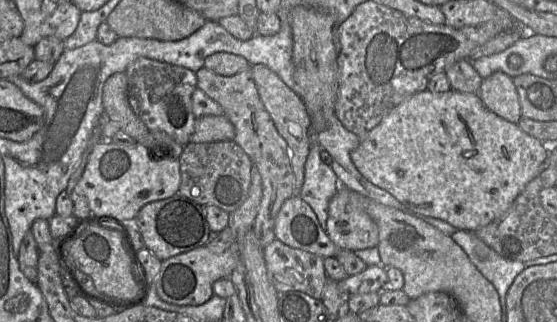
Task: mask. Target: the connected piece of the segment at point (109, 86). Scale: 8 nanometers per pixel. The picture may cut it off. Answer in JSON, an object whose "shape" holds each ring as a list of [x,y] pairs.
{"shape":[[[126,71],[115,73],[106,80],[103,87],[103,105],[108,119],[117,123],[120,130],[137,143],[148,135],[149,129],[129,104]]]}

